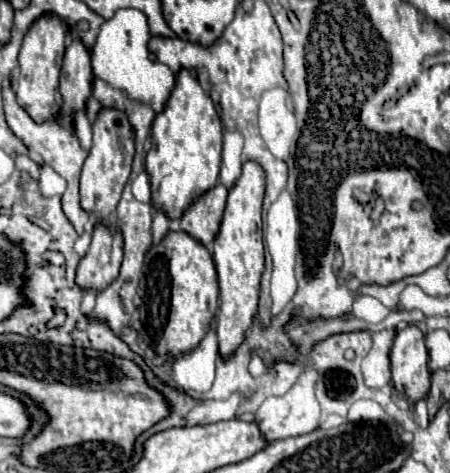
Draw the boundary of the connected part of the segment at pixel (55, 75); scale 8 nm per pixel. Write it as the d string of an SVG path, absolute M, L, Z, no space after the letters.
M42 16L38 18L22 44L18 62L20 62L20 76L18 76L18 90L16 100L18 104L30 114L34 122L46 122L52 118L52 110L56 106L56 88L62 68L62 58L66 50L66 26L56 16Z

